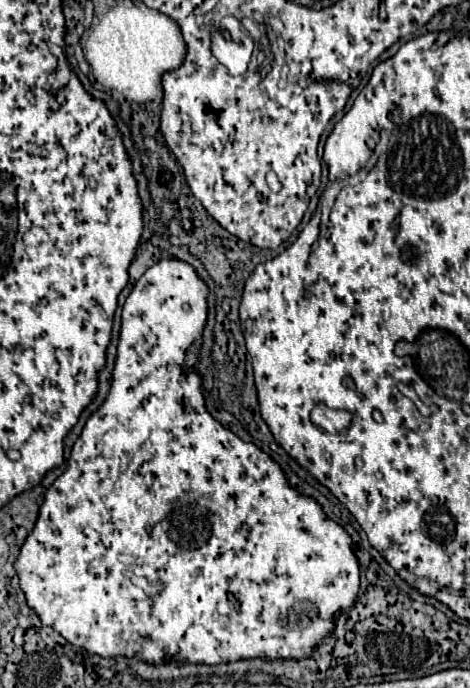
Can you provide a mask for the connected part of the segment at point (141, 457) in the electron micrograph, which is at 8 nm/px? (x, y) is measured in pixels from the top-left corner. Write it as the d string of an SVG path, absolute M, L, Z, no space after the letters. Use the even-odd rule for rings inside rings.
M175 259L159 261L157 265L147 269L145 275L135 283L131 295L123 305L123 325L109 395L105 403L85 423L79 439L71 449L65 473L57 477L55 483L47 489L45 501L39 509L39 519L31 535L25 539L21 553L13 565L19 575L19 583L27 597L27 603L41 617L43 625L53 627L69 643L85 647L89 653L101 657L123 655L139 657L147 663L161 663L165 655L173 655L175 659L205 665L237 661L247 657L301 659L311 655L317 641L323 635L327 635L333 627L333 615L343 607L355 603L355 595L359 591L359 563L351 551L349 533L337 523L327 521L317 501L301 497L295 489L291 489L281 467L269 455L259 451L253 443L243 443L237 435L233 435L207 413L201 391L201 377L193 373L193 365L197 361L197 351L201 345L201 331L207 319L205 299L207 287L197 277L195 269ZM129 571L139 577L151 579L153 585L161 583L159 593L147 595L141 587L131 583L131 579L127 577ZM288 615L299 617L299 621L295 621L295 627L291 627L291 621L288 622Z

